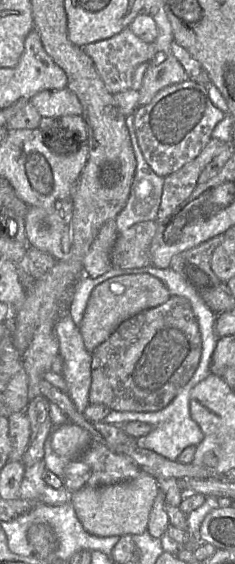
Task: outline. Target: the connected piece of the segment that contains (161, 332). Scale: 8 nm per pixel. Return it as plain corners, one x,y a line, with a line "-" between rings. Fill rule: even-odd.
171,296
168,301
144,310
122,322
110,337
100,344
93,352
91,362
91,386
89,391
90,404
104,404
115,411
152,412
164,409
189,382
199,366
202,353
202,340
196,317
193,313
191,303
183,296

